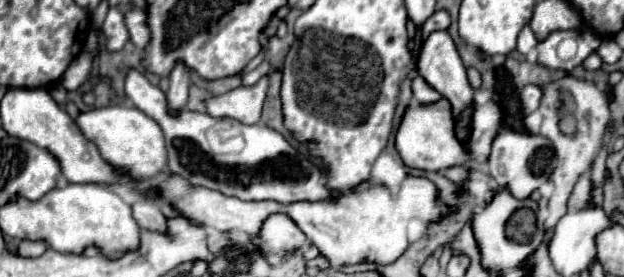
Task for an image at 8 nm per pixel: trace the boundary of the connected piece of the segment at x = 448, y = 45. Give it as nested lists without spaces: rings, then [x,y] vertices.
[[[431,32],[425,42],[421,44],[421,52],[417,58],[417,70],[419,76],[423,76],[433,88],[437,88],[437,92],[441,92],[441,96],[445,96],[451,106],[453,106],[453,116],[457,122],[457,136],[459,140],[467,140],[469,138],[469,120],[471,120],[471,112],[473,112],[473,88],[467,82],[467,74],[465,74],[465,66],[461,64],[461,58],[455,50],[455,44],[449,36],[449,32]]]

